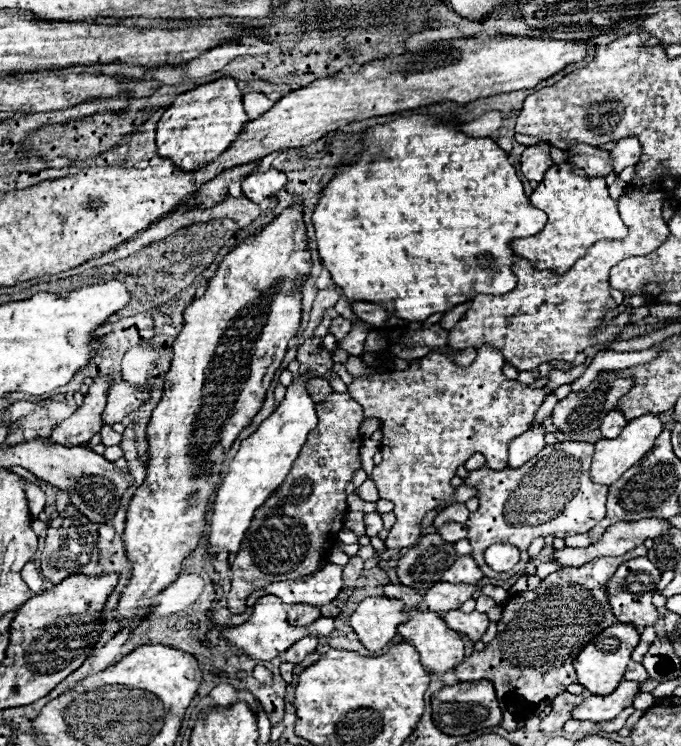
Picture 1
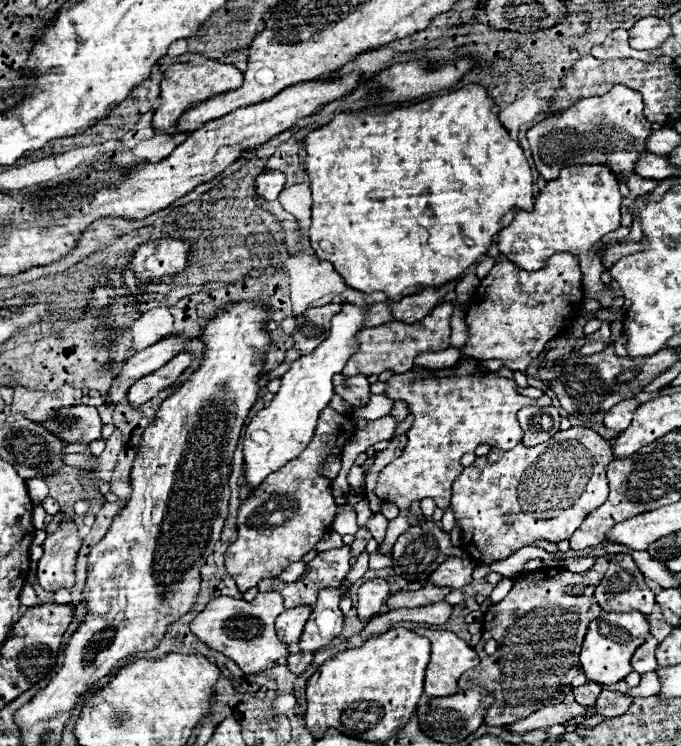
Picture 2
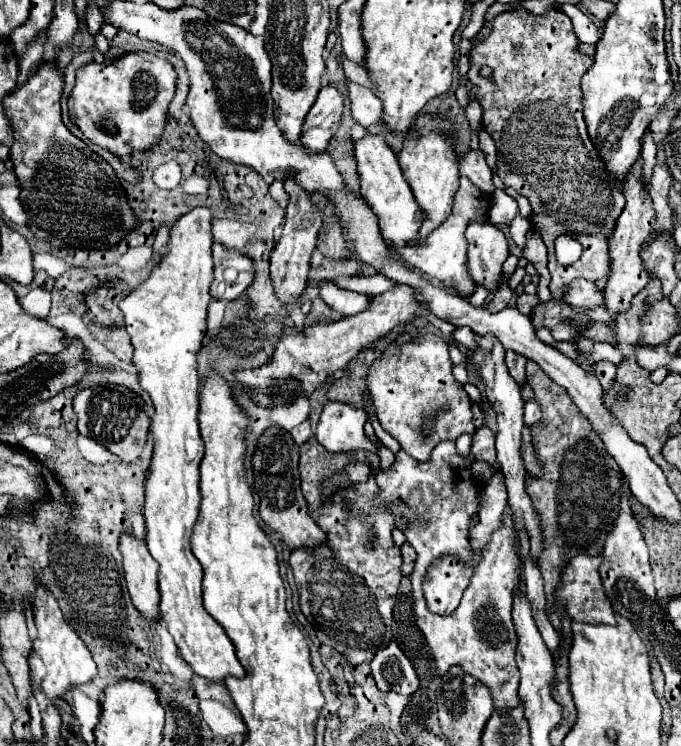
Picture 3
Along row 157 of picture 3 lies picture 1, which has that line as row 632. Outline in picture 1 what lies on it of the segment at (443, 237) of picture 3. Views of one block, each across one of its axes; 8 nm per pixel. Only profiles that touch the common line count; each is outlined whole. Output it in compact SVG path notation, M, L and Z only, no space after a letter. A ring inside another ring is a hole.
M368 596L350 616L350 626L360 636L360 642L370 650L382 650L396 634L396 628L404 622L400 600L386 596Z

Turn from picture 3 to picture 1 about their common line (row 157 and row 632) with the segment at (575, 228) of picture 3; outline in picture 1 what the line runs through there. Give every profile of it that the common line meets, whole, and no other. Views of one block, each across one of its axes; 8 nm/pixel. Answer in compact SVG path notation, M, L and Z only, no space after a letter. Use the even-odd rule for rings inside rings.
M636 546L624 556L612 556L612 558L606 556L604 560L592 560L592 564L584 564L580 568L562 568L558 572L552 572L548 578L544 578L538 584L538 588L530 592L518 592L506 600L502 608L502 618L498 620L496 638L490 644L486 644L484 650L474 650L472 656L468 656L462 664L456 666L456 676L462 682L472 682L482 678L494 684L504 714L502 726L506 730L522 728L530 716L538 716L546 706L552 704L552 700L560 692L566 692L566 686L576 682L576 672L572 662L576 660L580 650L604 628L618 622L606 598L606 584L622 562L638 556L646 556L646 546Z

